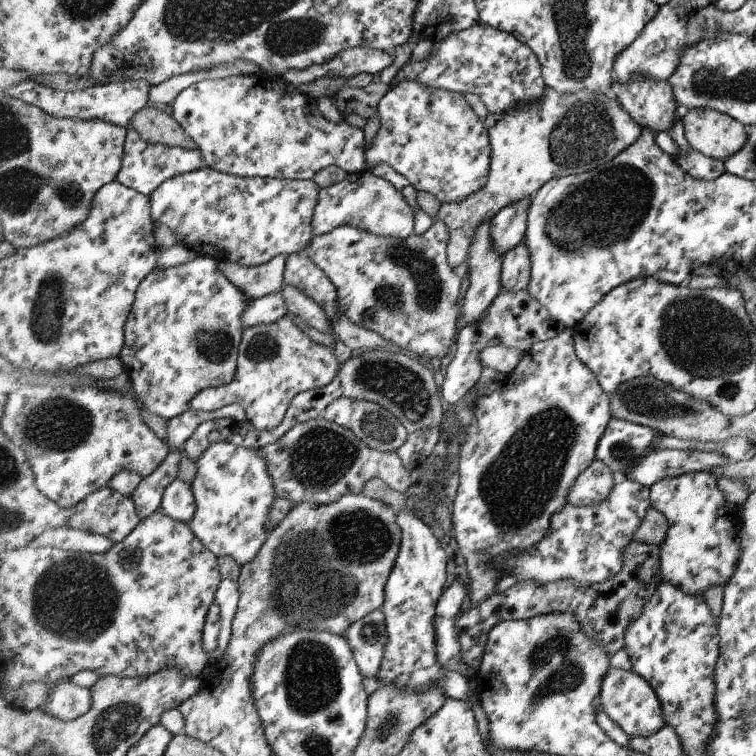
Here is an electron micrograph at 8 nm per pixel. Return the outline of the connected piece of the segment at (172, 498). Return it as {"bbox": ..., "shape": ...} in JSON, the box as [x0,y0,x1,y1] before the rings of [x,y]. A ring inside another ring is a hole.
{"bbox":[162,478,197,524],"shape":[[[178,478],[165,493],[162,511],[188,524],[197,516],[197,497],[192,484]]]}

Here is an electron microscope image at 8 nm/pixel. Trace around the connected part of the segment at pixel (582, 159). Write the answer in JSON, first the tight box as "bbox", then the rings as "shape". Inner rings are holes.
{"bbox":[434,88,642,268],"shape":[[[548,88],[543,100],[537,104],[519,104],[516,109],[500,115],[490,113],[484,122],[485,128],[489,130],[489,140],[492,142],[492,164],[489,168],[488,182],[464,202],[442,203],[438,215],[434,218],[444,222],[446,229],[449,230],[448,261],[453,268],[469,260],[469,250],[473,247],[477,229],[498,215],[506,206],[525,199],[530,200],[550,180],[586,173],[609,163],[626,151],[626,148],[633,147],[642,135],[641,126],[614,100],[605,94],[595,94],[584,89],[575,94],[565,94]]]}

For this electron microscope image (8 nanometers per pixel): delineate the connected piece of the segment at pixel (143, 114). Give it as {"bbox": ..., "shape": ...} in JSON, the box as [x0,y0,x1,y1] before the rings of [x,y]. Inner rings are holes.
{"bbox":[132,106,199,149],"shape":[[[153,106],[144,108],[132,122],[142,137],[150,143],[163,143],[170,147],[199,149],[196,140],[187,134],[173,114]]]}

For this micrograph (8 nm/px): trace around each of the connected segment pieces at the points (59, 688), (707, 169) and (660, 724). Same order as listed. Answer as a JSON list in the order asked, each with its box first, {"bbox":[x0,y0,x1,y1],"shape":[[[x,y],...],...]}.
[{"bbox":[42,679,94,722],"shape":[[[63,679],[51,686],[50,699],[42,708],[51,716],[69,722],[79,720],[94,707],[93,693],[87,687],[75,684],[72,679]]]},{"bbox":[668,116,726,181],"shape":[[[679,116],[679,120],[668,132],[668,135],[677,143],[678,149],[683,154],[682,157],[676,157],[677,164],[685,172],[696,179],[712,181],[720,178],[726,172],[726,165],[713,157],[705,156],[704,153],[697,152],[688,142],[685,136],[684,124]]]},{"bbox":[601,668,665,738],"shape":[[[609,668],[601,685],[601,708],[603,712],[630,737],[649,738],[665,727],[665,712],[653,686],[632,670]]]}]

